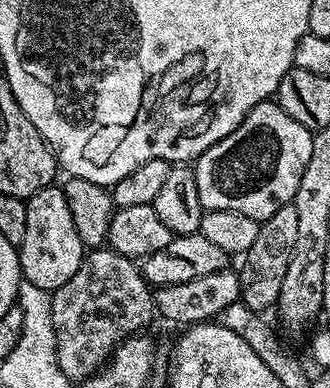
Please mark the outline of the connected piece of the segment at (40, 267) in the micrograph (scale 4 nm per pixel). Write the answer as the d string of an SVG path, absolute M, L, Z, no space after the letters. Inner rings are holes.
M57 183L43 187L31 195L25 205L27 228L19 246L22 278L50 291L63 287L63 283L79 271L79 263L87 252L79 239L79 231L75 231L75 222L71 220L71 207L67 207L64 188Z

